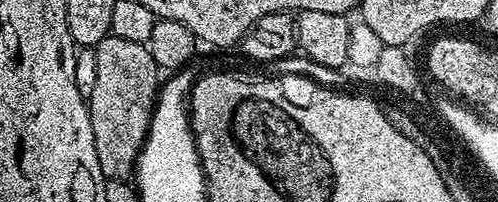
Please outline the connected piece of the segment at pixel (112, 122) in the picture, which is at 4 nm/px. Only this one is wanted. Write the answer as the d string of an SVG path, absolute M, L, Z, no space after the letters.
M108 34L100 44L94 47L95 57L97 58L97 83L93 86L93 94L89 98L89 111L91 113L91 125L93 126L93 142L97 146L97 158L101 162L101 170L104 177L107 178L127 178L132 175L133 169L136 167L139 159L139 152L143 149L143 144L147 140L147 131L151 125L151 111L155 109L155 97L161 87L161 69L153 62L153 54L145 44L137 42L128 42L126 38L117 38Z

